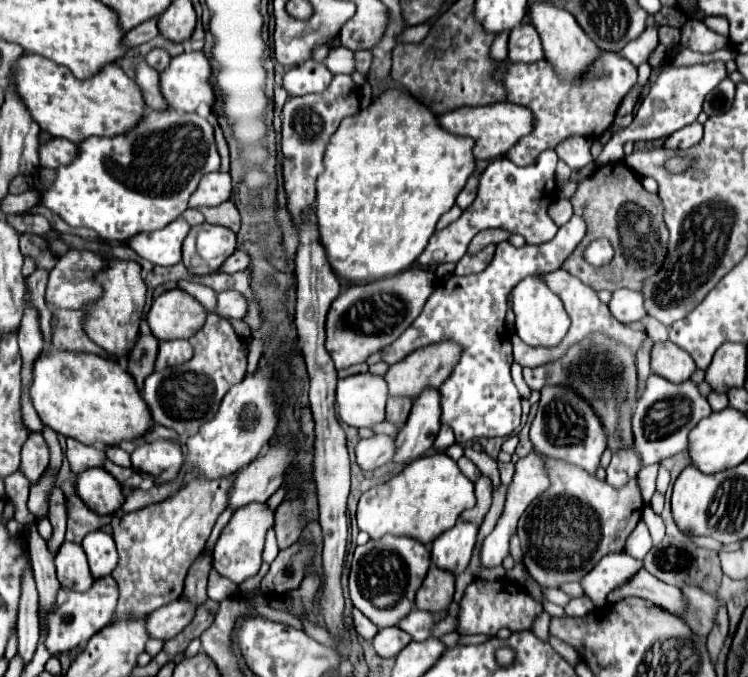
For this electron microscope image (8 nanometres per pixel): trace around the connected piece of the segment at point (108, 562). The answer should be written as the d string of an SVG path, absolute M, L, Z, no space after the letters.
M102 530L90 532L90 536L82 540L82 548L88 556L88 564L90 564L90 572L94 580L108 576L116 568L118 554L116 554L114 540L110 534Z

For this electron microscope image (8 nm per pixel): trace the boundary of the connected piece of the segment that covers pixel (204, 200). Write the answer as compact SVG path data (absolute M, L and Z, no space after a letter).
M210 172L206 174L198 190L192 194L188 206L190 208L200 208L200 206L218 206L226 200L230 200L232 194L232 184L230 184L230 174L224 172Z

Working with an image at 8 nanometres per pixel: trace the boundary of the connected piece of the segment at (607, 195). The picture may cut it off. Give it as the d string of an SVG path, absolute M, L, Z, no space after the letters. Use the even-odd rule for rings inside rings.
M624 162L606 164L578 184L578 190L570 202L574 206L574 214L588 222L588 232L562 268L578 276L594 290L642 290L644 280L662 268L668 252L668 228L662 220L662 204L656 204L656 196L642 188L640 176L634 174ZM596 238L606 238L614 246L612 262L602 268L594 268L584 260L586 246Z

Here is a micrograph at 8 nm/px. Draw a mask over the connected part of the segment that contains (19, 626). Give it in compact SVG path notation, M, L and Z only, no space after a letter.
M28 564L28 568L22 574L22 596L20 596L20 610L18 610L18 622L16 622L16 630L18 630L18 652L26 660L30 660L30 656L34 654L34 648L38 644L38 636L40 636L40 622L38 622L38 590L34 584L34 572L32 566Z

